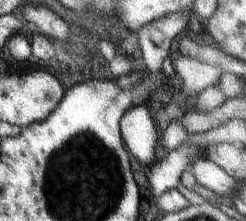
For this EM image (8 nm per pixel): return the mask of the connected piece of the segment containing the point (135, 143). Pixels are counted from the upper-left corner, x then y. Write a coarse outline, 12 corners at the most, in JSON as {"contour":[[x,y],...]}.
{"contour":[[145,106],[119,123],[127,151],[142,167],[156,160],[158,126]]}

